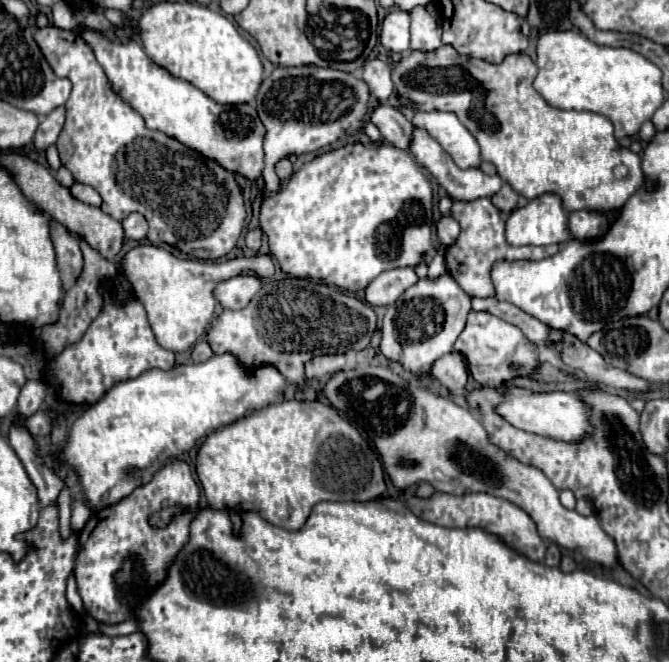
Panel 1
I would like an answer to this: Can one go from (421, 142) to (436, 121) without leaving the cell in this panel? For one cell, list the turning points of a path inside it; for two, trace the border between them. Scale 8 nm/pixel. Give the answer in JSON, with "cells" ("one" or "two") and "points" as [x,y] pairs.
{"cells":"two","points":[[414,125],[419,125],[421,128],[426,129],[440,143],[444,151],[448,152],[448,155],[452,157],[454,163],[460,169],[479,168]]}

